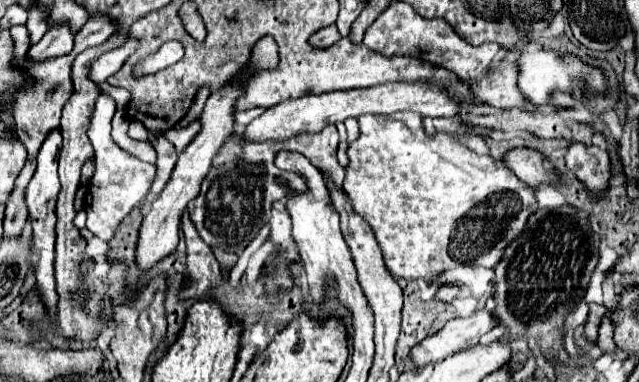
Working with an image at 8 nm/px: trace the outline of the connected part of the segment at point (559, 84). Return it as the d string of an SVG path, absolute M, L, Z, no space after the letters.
M525 51L519 61L519 89L525 93L525 97L539 107L547 107L551 103L551 91L573 91L575 83L585 83L585 93L589 91L605 91L605 77L603 71L597 67L591 67L583 61L579 61L573 55L555 55L553 51Z

